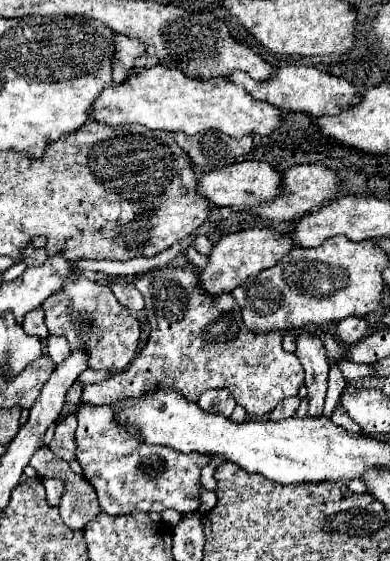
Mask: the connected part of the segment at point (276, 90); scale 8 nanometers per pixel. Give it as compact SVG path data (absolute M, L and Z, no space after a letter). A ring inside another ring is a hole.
M274 66L274 68L276 70L272 70L272 74L262 82L252 80L246 72L232 72L226 80L232 84L244 86L248 90L248 94L256 100L274 104L284 110L312 114L312 116L338 114L340 106L352 106L360 100L360 94L356 92L356 88L350 82L346 82L344 78L330 76L318 68L312 68L312 66Z

